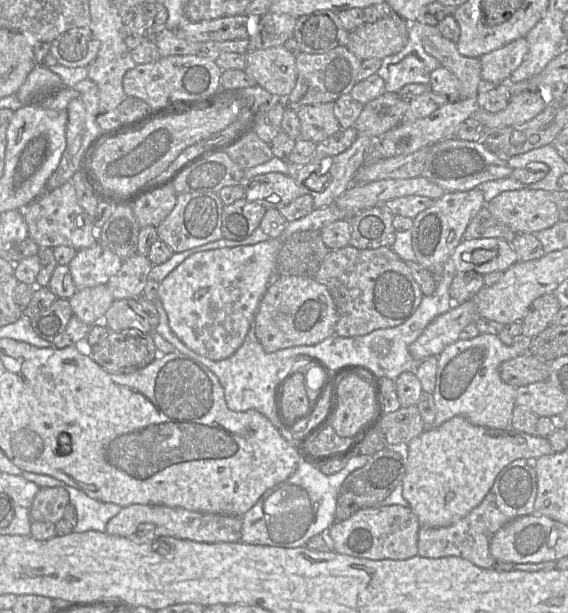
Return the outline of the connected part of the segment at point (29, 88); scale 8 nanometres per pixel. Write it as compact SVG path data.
M37 64L16 95L23 105L33 104L32 101L38 96L49 94L63 86L60 76L46 66Z

